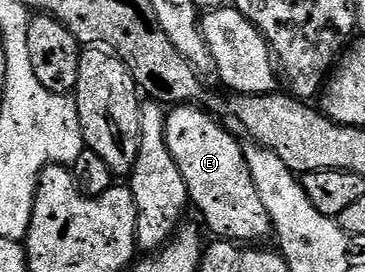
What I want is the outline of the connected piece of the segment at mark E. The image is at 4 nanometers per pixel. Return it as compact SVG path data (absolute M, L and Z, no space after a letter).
M175 106L167 112L167 145L177 162L177 170L181 170L181 178L185 178L187 199L197 211L203 215L207 223L206 231L212 232L212 237L238 242L244 246L263 242L266 236L272 235L269 210L265 210L261 197L257 194L257 186L253 186L253 174L249 174L249 166L245 162L243 144L235 141L210 111L202 112L199 106Z

